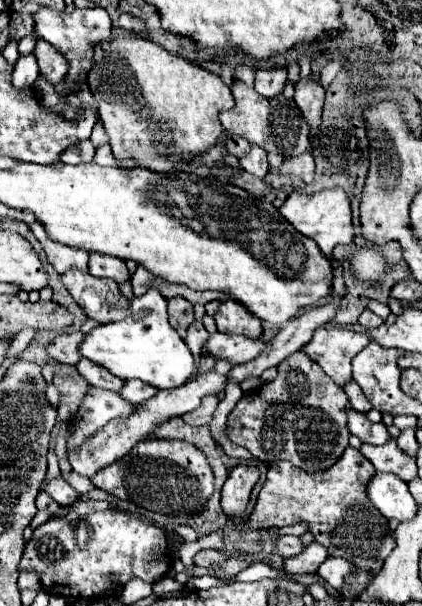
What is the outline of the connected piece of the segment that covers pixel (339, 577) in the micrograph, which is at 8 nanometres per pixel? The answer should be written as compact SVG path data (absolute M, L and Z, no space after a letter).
M327 558L318 568L317 573L335 589L343 585L344 577L353 570L353 565L343 558Z

